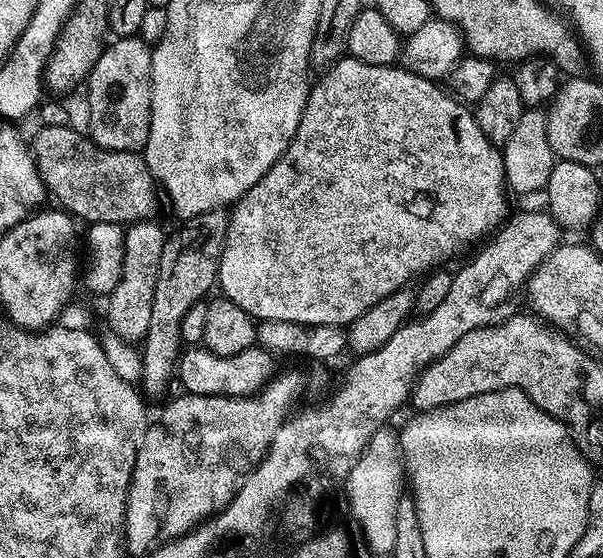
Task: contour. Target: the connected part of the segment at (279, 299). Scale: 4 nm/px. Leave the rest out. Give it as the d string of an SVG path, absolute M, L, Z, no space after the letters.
M343 58L337 60L332 67L325 69L321 73L322 76L313 81L310 89L310 96L306 100L306 105L302 111L300 118L300 126L296 130L296 134L292 138L292 142L288 146L288 150L284 150L284 154L278 159L273 166L266 171L264 178L260 178L260 182L256 182L256 186L252 186L252 190L248 190L243 194L241 200L233 205L230 212L230 225L226 231L226 241L224 242L224 250L222 257L218 263L218 279L217 287L220 289L221 295L226 296L232 302L236 302L236 306L240 306L240 310L250 313L255 321L263 320L283 320L284 322L296 322L297 324L341 324L349 326L356 318L360 318L360 314L364 314L364 310L368 310L372 306L376 306L376 302L380 302L384 298L388 298L388 294L392 294L398 288L405 288L411 283L410 276L414 276L417 272L426 274L433 269L446 254L446 248L454 248L458 244L458 240L474 240L477 236L485 237L487 234L493 233L495 229L503 223L506 212L506 196L508 189L506 187L506 175L504 174L504 166L502 165L502 153L500 148L493 144L484 132L480 130L477 124L475 113L457 96L446 92L441 87L441 83L429 80L423 76L418 76L411 72L405 66L372 66L368 62L360 62L353 58Z

